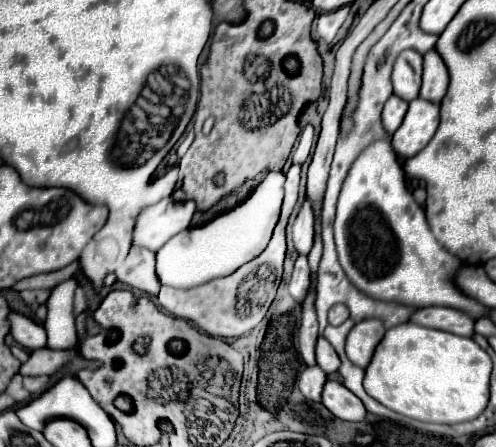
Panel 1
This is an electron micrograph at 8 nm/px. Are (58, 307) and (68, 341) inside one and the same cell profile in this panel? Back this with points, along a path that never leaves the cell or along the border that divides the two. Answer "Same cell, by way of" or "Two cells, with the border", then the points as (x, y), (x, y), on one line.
Same cell, by way of (56, 324)

